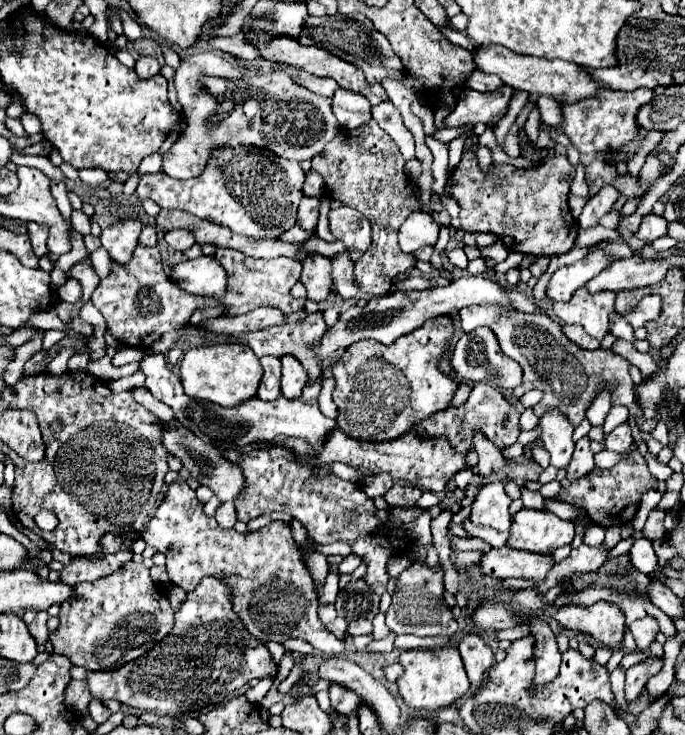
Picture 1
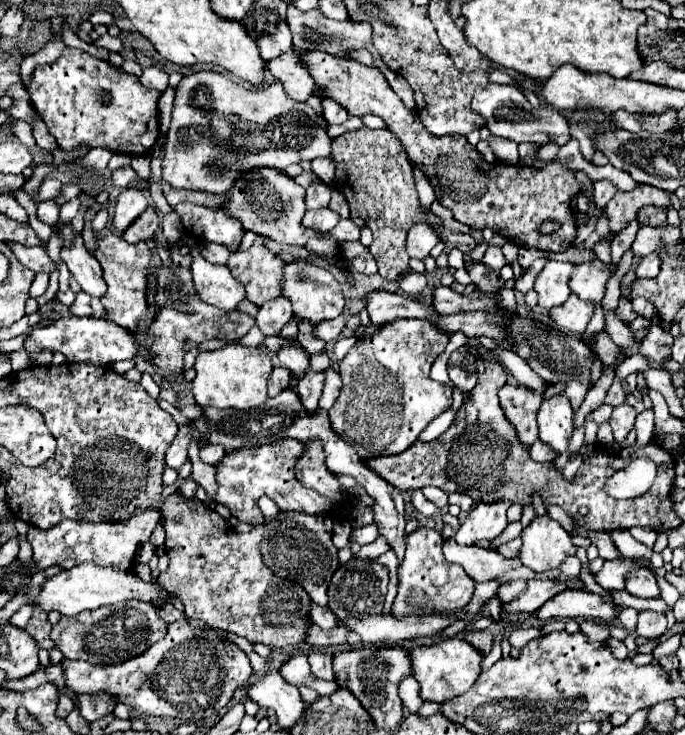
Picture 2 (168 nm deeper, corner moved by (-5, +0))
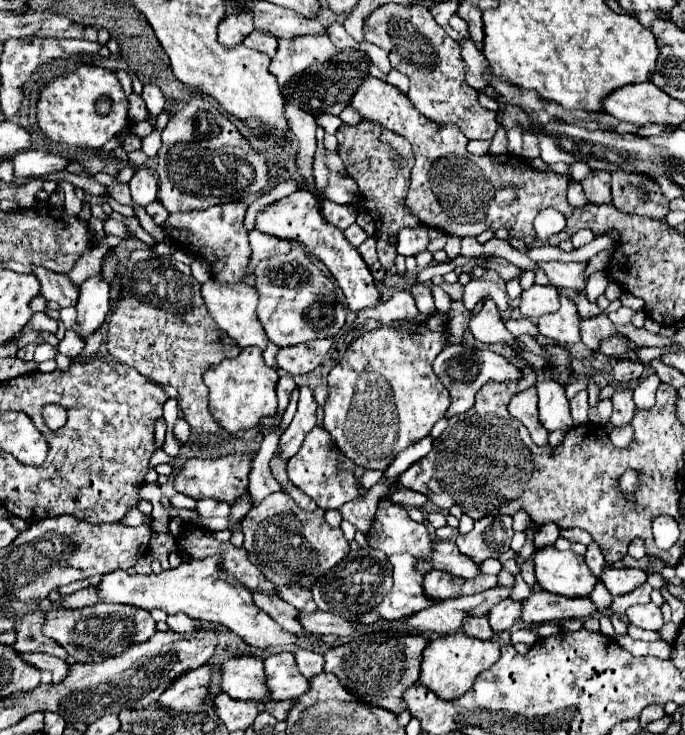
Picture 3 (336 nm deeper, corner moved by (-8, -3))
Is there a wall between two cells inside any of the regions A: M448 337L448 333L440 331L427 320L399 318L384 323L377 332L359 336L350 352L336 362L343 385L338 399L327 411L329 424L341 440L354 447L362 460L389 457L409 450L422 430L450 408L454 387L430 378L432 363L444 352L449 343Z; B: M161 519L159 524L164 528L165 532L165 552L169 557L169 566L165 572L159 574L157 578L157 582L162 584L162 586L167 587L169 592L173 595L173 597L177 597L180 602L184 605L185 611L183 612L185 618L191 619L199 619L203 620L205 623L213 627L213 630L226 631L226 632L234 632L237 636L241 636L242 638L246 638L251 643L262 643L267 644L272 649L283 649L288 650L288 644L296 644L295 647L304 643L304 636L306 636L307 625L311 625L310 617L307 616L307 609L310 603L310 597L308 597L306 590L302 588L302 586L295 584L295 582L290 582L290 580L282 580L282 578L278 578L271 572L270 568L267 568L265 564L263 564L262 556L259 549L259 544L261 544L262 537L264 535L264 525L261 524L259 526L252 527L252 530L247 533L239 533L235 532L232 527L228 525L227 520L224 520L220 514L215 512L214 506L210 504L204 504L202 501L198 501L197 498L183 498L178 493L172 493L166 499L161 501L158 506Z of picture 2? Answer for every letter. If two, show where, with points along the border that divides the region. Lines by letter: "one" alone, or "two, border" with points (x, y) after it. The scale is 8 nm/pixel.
A: one
B: one

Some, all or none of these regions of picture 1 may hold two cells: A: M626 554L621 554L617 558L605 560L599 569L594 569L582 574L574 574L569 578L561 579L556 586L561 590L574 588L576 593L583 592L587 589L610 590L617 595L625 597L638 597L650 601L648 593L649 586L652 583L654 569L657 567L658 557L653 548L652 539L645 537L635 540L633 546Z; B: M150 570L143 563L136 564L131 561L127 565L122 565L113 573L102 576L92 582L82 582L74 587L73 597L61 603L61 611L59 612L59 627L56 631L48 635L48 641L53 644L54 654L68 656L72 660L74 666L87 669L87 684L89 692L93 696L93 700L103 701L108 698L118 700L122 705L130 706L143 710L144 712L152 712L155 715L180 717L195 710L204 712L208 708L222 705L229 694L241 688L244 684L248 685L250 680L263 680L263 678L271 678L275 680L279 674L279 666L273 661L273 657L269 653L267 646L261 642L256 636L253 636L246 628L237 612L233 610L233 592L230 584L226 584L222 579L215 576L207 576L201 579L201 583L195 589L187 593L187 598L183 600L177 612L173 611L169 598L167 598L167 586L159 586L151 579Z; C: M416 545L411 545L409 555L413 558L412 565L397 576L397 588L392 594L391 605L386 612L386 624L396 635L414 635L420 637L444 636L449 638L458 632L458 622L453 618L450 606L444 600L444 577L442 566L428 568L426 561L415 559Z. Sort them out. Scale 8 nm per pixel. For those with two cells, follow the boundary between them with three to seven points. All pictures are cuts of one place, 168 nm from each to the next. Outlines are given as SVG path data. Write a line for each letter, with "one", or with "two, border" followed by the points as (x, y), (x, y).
A: two, border (628, 552), (632, 565), (636, 569), (652, 576)
B: two, border (174, 612), (173, 625), (168, 633), (141, 656), (111, 670), (88, 672)
C: one

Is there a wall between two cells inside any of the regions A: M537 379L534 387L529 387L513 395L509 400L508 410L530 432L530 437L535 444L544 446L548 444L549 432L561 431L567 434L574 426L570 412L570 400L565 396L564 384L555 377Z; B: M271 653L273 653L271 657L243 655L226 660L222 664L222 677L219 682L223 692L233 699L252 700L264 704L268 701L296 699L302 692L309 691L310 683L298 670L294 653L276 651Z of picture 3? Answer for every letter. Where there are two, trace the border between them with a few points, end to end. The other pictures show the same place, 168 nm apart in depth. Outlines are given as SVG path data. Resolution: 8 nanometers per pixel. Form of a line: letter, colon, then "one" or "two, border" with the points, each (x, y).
A: two, border (534, 385), (537, 393), (537, 417), (540, 424), (548, 432)
B: two, border (262, 657), (269, 697), (272, 700)

